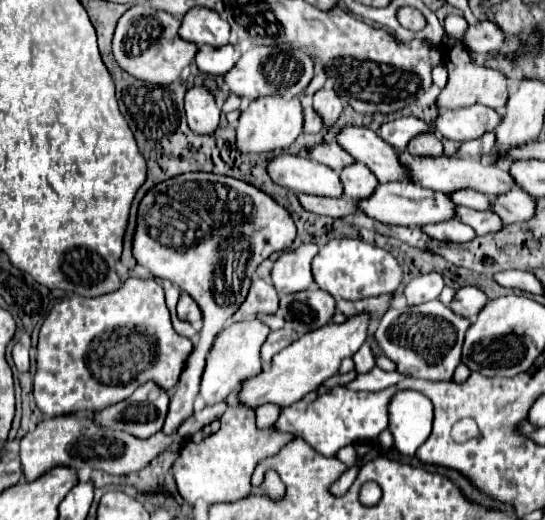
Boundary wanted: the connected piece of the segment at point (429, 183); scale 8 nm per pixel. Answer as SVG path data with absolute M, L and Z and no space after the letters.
M400 152L398 154L400 164L406 168L410 180L414 184L420 184L424 188L430 190L438 190L438 192L454 192L454 190L462 190L462 188L472 188L478 190L490 198L496 198L502 192L508 192L510 188L514 188L514 180L508 174L508 166L500 164L500 166L488 166L482 164L478 158L464 158L464 156L436 156L436 158L416 158L408 152Z

